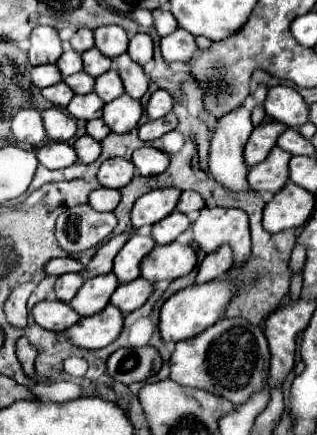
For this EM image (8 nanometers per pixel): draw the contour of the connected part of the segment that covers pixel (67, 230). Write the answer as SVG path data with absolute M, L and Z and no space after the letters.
M84 203L60 213L56 221L56 239L64 251L80 253L102 243L114 227L114 213L94 211L88 203Z

